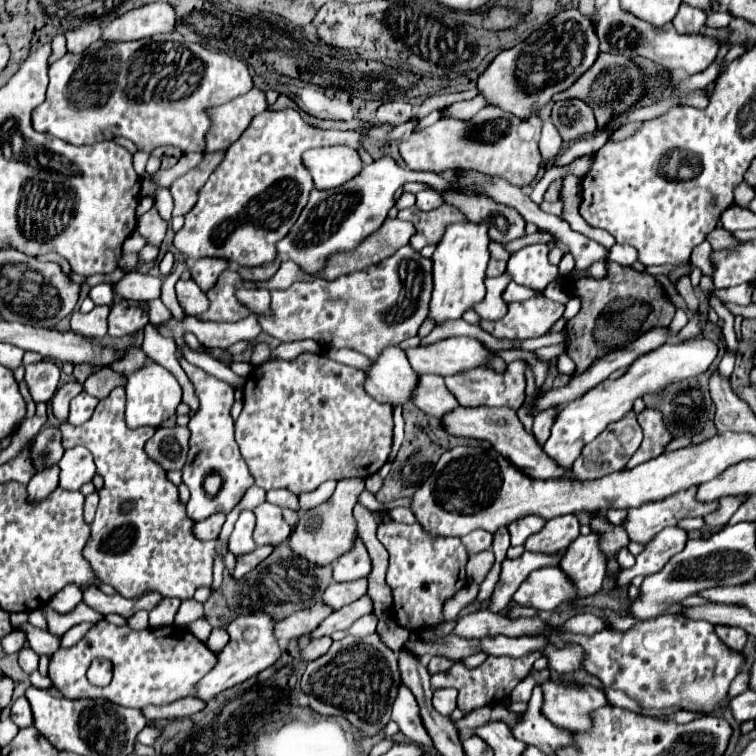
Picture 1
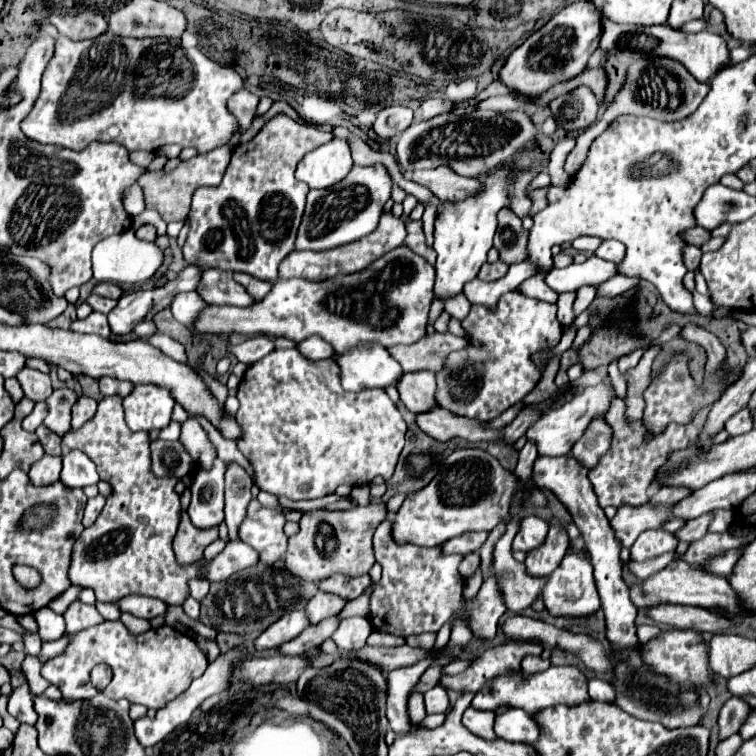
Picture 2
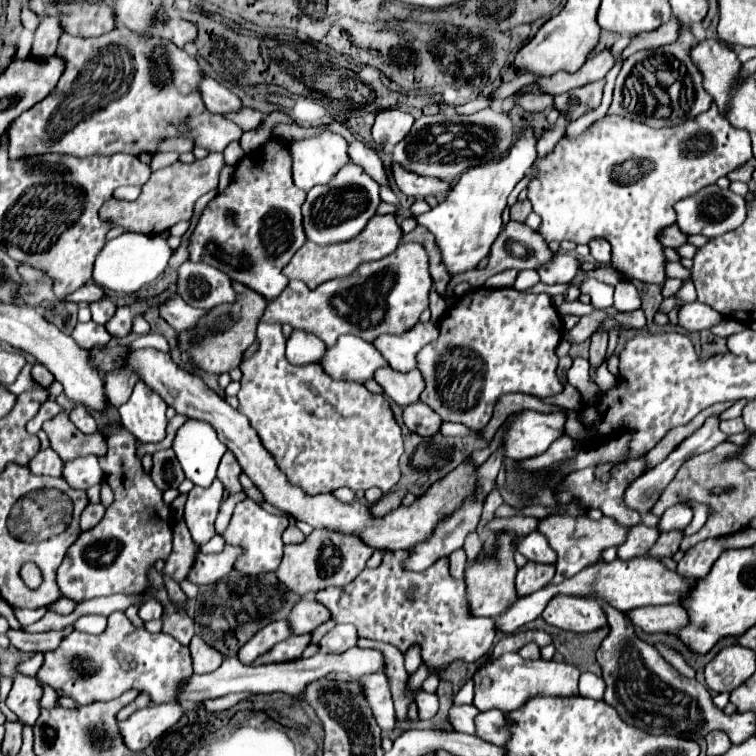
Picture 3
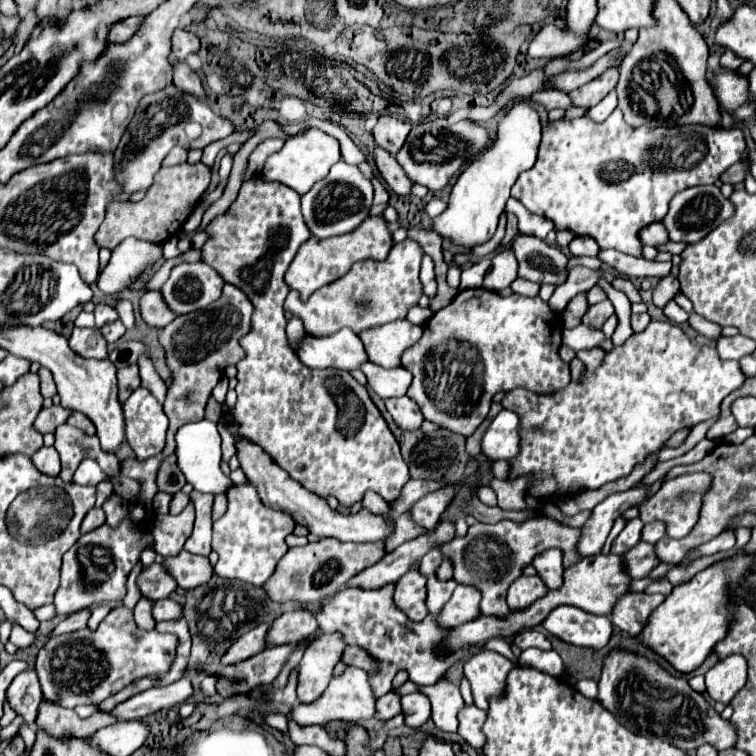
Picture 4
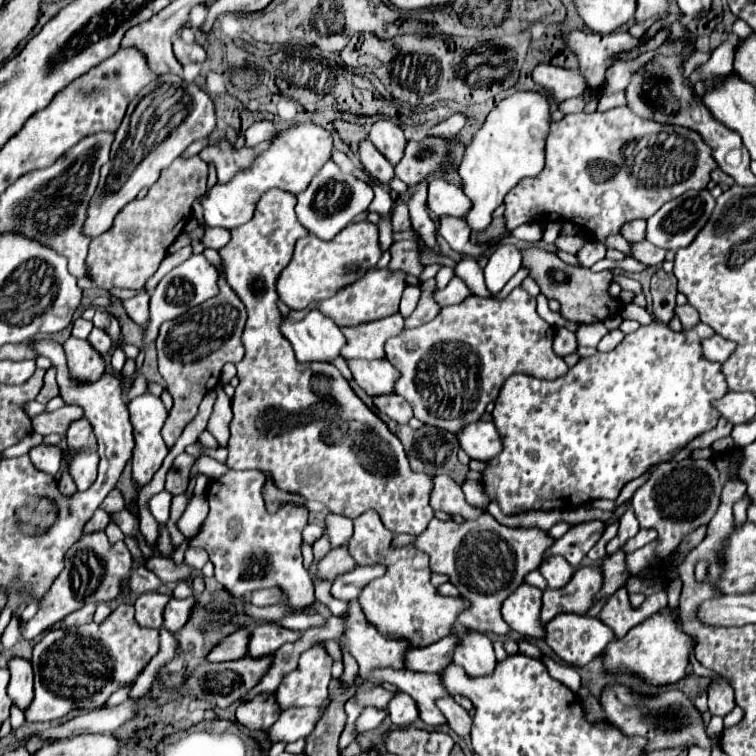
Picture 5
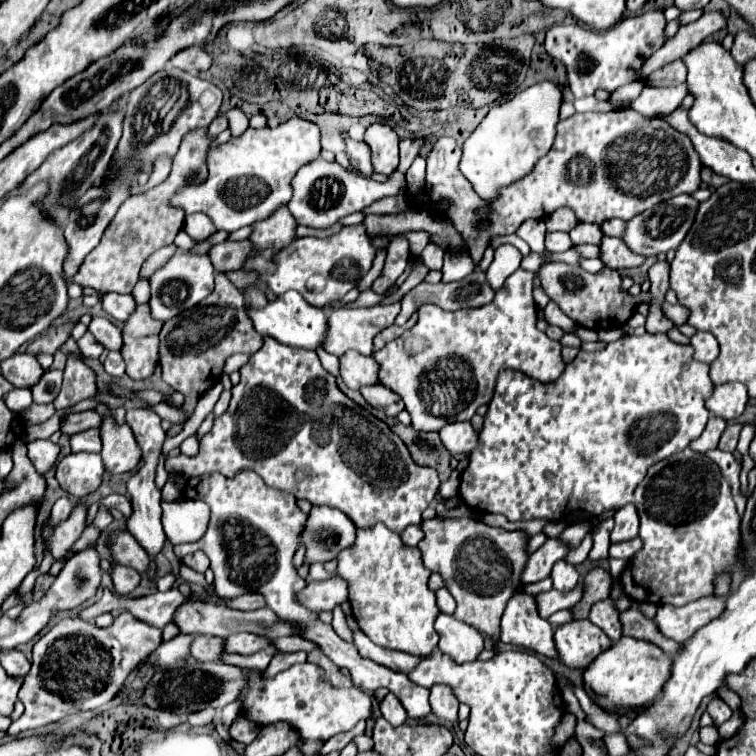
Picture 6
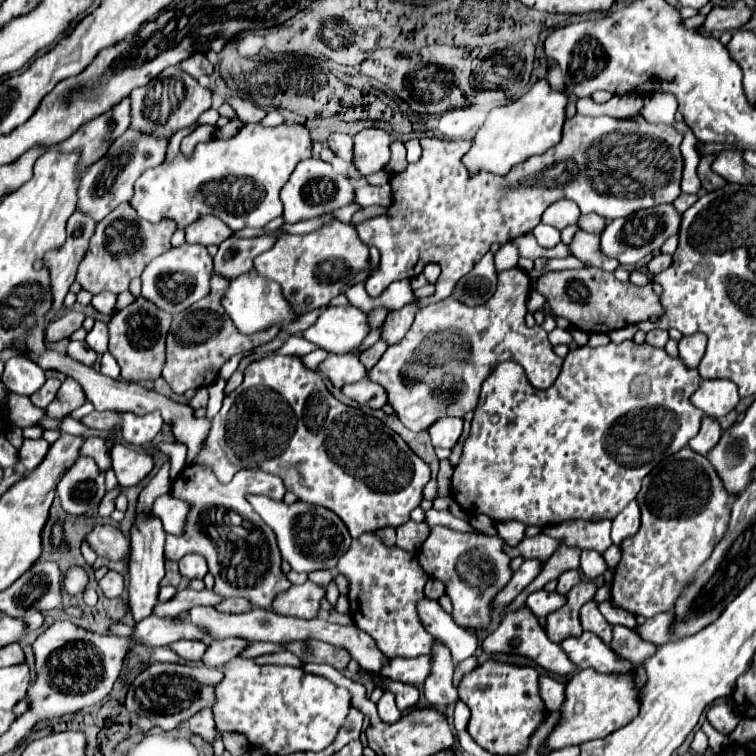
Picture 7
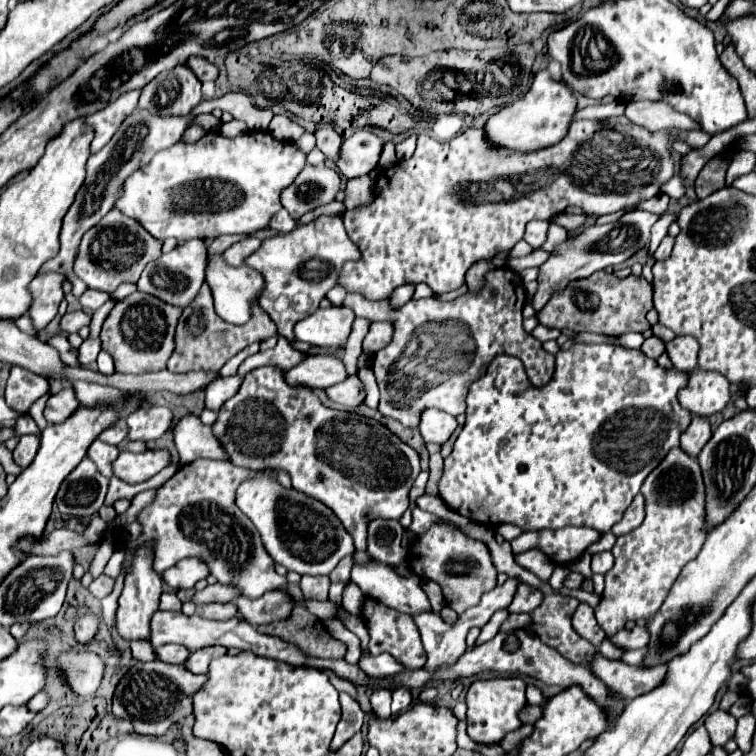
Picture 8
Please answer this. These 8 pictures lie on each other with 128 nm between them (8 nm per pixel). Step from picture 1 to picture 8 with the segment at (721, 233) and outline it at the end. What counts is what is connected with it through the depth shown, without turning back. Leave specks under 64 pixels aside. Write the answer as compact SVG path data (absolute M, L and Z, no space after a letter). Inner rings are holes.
M562 212L562 214L554 216L554 218L550 218L550 222L552 222L552 224L560 224L560 226L566 228L568 232L576 232L576 230L580 230L580 228L584 226L586 216L576 216L576 214Z

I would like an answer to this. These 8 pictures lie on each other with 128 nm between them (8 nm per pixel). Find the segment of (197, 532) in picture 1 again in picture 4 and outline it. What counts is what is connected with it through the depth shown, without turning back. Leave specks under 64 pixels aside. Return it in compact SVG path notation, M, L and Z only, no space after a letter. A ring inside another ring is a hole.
M152 564L140 572L138 588L142 596L150 600L160 600L168 598L176 590L176 582L172 580L172 576L168 576L168 572L162 572L160 564Z

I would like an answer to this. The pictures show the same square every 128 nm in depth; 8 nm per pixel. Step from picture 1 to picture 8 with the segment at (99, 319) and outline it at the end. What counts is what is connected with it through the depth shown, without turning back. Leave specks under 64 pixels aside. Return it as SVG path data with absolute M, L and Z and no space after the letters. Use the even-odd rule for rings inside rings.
M66 388L62 392L58 392L56 396L48 398L46 408L44 408L44 418L52 424L60 424L64 422L68 416L72 416L72 412L80 406L80 402L76 400L76 394L72 388Z

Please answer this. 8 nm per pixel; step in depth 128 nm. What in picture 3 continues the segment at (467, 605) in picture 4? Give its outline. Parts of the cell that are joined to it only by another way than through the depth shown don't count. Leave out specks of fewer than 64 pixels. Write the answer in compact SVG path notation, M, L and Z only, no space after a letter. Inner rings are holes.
M505 530L493 531L488 534L488 539L483 545L483 552L488 556L486 560L480 560L474 566L466 568L464 582L466 582L466 600L468 600L468 612L472 616L490 616L496 618L504 608L516 598L516 588L512 588L512 580L516 576L516 564L514 564L516 535ZM499 535L499 536L498 536ZM496 539L498 539L496 541ZM496 545L496 546L495 546ZM494 548L497 548L494 555Z

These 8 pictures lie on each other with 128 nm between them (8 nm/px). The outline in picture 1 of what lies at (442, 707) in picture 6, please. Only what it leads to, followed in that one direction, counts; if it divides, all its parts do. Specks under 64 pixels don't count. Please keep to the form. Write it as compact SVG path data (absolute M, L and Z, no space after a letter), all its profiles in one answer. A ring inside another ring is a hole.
M540 686L534 688L532 698L528 702L528 708L522 712L520 720L510 728L514 738L540 748L542 752L552 752L558 746L568 746L572 744L572 736L568 730L558 728L554 724L548 724L548 720L544 720L544 716L540 716Z

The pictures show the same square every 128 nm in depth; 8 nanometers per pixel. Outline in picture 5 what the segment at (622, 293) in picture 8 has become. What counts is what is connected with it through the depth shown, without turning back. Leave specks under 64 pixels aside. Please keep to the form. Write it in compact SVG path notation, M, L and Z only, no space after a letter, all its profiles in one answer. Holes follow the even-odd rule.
M528 248L522 254L524 254L524 266L530 270L530 276L536 280L542 294L546 298L554 298L560 302L560 314L564 318L572 322L580 322L580 324L596 324L596 322L582 322L582 320L602 322L620 312L620 302L608 294L608 288L614 278L610 270L602 270L594 274L588 268L564 264L556 254L540 250L540 248ZM684 304L684 306L676 306L676 308L674 308L674 314L680 318L680 322L682 322L684 330L690 330L692 326L696 326L696 324L700 322L696 308L692 308L690 304Z

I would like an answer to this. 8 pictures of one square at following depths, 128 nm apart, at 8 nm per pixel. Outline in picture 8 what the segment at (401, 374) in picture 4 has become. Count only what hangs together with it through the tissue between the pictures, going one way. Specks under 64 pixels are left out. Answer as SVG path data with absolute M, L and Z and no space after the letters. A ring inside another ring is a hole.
M310 356L304 358L300 364L284 372L284 380L290 386L304 386L304 388L328 388L338 384L346 378L346 368L340 358L334 356Z

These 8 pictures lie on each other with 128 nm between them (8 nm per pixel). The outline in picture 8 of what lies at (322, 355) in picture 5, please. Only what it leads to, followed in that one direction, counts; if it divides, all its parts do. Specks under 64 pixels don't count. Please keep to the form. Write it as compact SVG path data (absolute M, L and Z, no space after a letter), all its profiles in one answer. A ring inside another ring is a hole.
M208 254L206 284L212 290L212 298L214 298L218 316L230 324L246 324L248 316L250 316L250 306L252 306L252 302L256 302L256 292L260 292L260 288L264 286L264 278L248 266L234 268L234 266L226 264L222 254Z

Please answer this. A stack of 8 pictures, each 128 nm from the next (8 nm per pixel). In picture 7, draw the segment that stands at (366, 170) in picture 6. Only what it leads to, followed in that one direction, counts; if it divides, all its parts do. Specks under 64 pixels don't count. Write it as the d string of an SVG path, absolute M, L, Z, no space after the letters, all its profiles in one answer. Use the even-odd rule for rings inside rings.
M332 134L328 138L328 148L334 150L334 154L346 162L352 162L352 138L344 134Z

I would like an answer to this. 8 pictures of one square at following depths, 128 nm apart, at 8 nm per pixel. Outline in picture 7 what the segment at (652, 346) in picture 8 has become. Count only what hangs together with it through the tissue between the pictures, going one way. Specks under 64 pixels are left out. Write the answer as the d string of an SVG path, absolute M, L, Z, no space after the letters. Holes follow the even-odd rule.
M652 330L646 334L646 342L654 348L664 348L664 344L668 342L668 332L666 330Z

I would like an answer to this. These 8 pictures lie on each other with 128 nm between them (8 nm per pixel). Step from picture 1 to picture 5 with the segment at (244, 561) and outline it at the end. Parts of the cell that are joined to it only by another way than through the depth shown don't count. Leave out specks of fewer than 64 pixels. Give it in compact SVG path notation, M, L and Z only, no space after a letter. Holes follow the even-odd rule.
M152 556L144 562L144 566L154 572L164 584L178 584L178 582L184 582L188 580L190 576L190 568L186 564L180 564L176 566L172 562L172 558L164 558L164 556Z

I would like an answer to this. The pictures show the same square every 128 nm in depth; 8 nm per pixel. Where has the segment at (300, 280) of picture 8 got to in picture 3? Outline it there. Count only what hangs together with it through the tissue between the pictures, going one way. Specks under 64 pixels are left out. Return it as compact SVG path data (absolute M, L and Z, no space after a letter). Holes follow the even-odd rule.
M394 214L374 216L368 222L368 226L364 228L364 232L360 232L360 236L356 236L354 240L340 242L340 244L328 244L328 246L318 246L314 242L306 242L294 254L290 264L284 268L284 276L288 280L302 280L304 284L308 284L310 290L314 290L322 282L328 282L328 280L334 280L334 278L344 278L344 276L352 274L364 262L382 260L384 256L392 254L396 244L400 242L400 238L402 238L402 230L400 230Z

